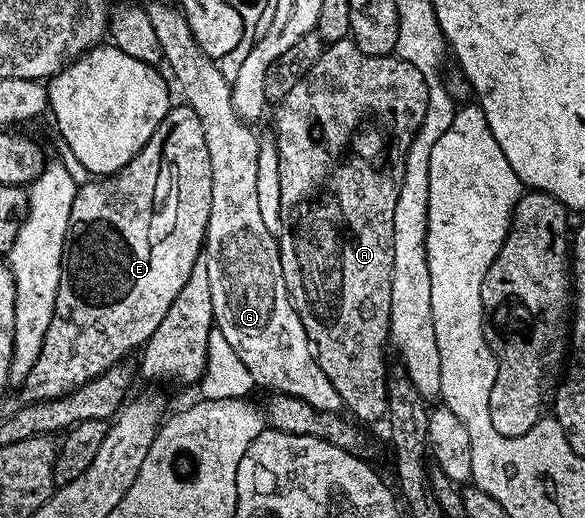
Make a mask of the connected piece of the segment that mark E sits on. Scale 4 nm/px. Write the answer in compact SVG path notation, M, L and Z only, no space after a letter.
M187 104L174 105L169 115L155 128L151 140L143 144L143 148L134 158L122 168L118 174L98 177L89 180L86 184L78 185L77 195L71 204L69 213L69 227L65 237L65 251L61 257L61 275L59 288L55 292L55 308L51 316L50 327L45 334L40 335L41 355L33 362L33 367L25 374L25 383L21 386L22 403L51 402L54 398L63 398L76 390L77 387L87 384L104 370L118 365L133 349L144 347L145 342L159 328L163 316L167 316L167 308L171 308L171 300L179 296L183 284L187 284L187 276L195 266L195 260L202 257L205 245L205 233L211 216L211 156L207 156L207 136L203 136L203 120L195 116L193 109Z

